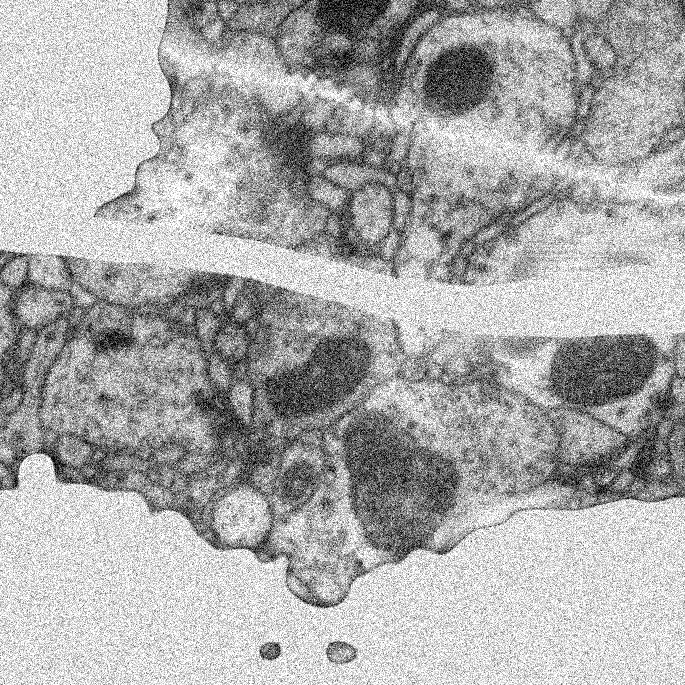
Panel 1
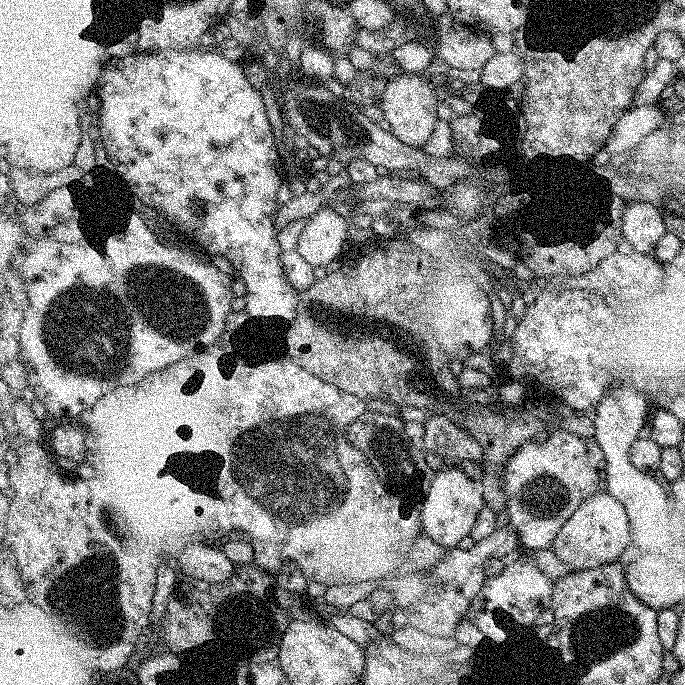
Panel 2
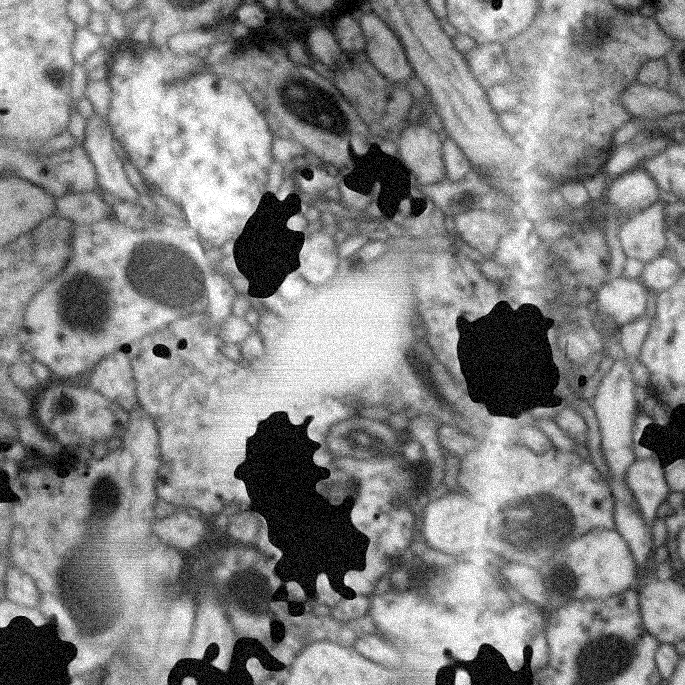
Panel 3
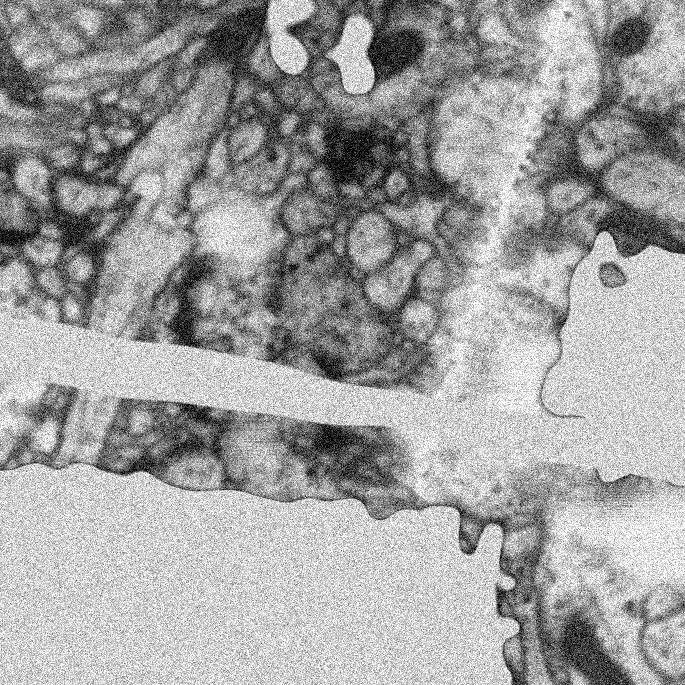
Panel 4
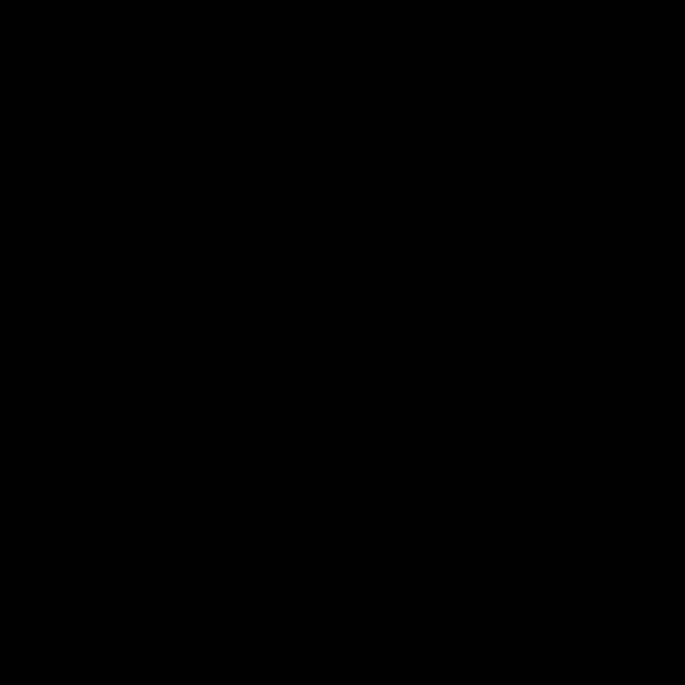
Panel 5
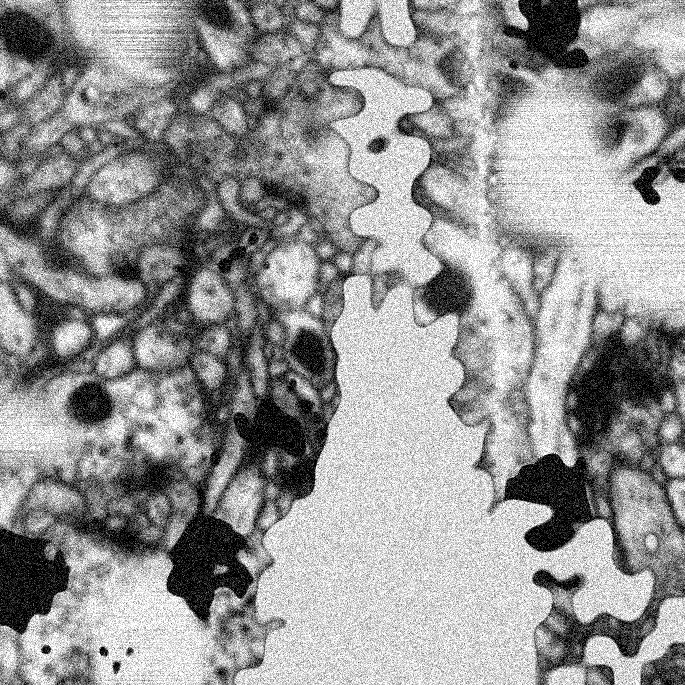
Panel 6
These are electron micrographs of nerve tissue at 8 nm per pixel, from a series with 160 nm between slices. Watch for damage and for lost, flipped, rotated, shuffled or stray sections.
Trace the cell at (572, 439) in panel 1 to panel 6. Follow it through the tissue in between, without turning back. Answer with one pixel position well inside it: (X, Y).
(116, 360)

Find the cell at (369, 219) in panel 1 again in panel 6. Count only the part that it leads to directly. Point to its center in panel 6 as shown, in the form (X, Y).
(290, 276)

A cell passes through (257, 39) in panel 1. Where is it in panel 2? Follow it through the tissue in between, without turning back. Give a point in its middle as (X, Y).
(409, 102)

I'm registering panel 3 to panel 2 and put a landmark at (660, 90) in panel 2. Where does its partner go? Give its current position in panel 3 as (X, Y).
(661, 115)

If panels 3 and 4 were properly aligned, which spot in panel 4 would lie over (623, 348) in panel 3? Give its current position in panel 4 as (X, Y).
(75, 318)

